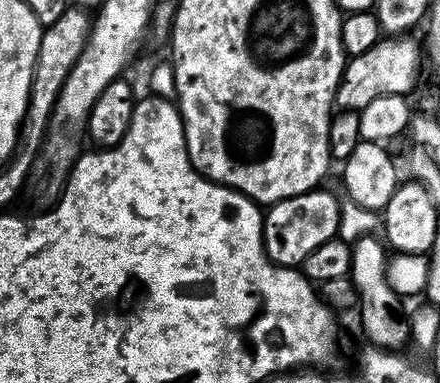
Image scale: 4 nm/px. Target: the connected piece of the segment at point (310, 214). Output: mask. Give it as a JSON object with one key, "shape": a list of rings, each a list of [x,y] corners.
{"shape":[[[323,190],[306,191],[266,208],[267,216],[261,219],[261,231],[263,227],[263,247],[272,264],[298,268],[315,250],[339,235],[340,200],[335,200],[333,192]]]}

